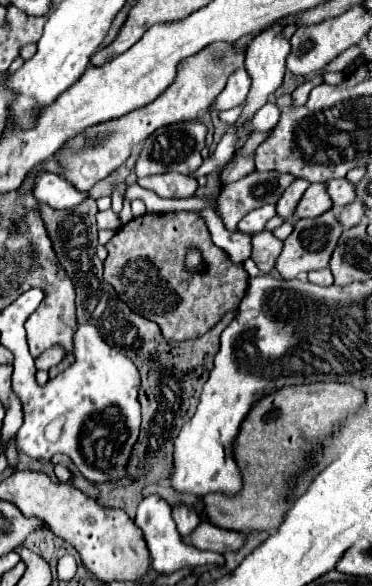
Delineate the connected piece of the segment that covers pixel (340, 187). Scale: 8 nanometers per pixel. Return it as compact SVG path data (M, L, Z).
M346 178L330 180L326 186L328 186L328 194L330 194L336 208L342 208L342 206L356 200L356 186L352 182L348 182Z

